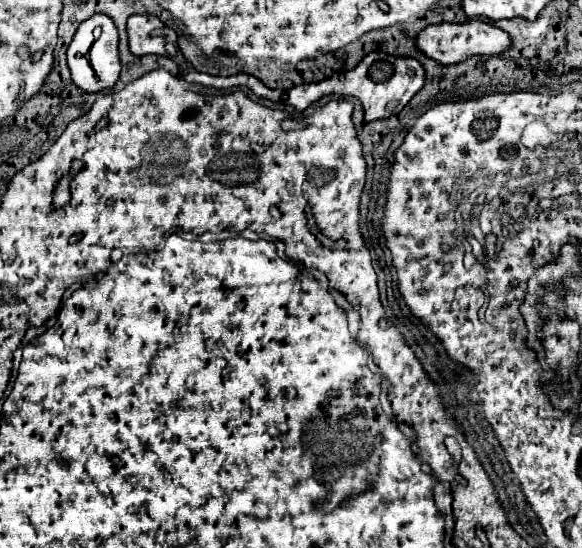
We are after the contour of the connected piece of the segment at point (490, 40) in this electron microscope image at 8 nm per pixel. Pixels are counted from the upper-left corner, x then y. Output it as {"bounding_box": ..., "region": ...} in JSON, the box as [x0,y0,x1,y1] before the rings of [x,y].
{"bounding_box":[416,21,512,65],"region":[[[466,21],[466,23],[440,23],[440,25],[430,25],[426,29],[422,29],[416,37],[416,45],[418,49],[428,55],[430,59],[442,63],[442,65],[452,65],[452,63],[460,63],[466,61],[474,55],[482,55],[482,57],[500,57],[504,55],[510,47],[512,47],[512,39],[508,37],[506,31],[484,23],[484,21]]]}

